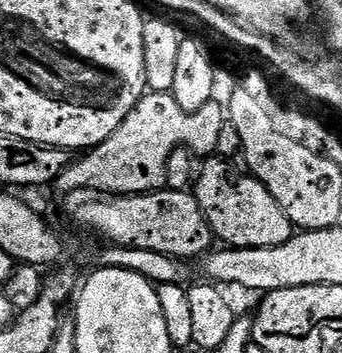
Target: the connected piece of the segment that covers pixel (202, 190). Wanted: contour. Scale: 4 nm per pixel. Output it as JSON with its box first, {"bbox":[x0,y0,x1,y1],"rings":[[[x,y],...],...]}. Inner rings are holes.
{"bbox":[193,159,293,249],"rings":[[[222,159],[208,160],[207,166],[200,168],[193,192],[203,209],[212,234],[219,237],[224,246],[236,249],[256,249],[257,247],[277,247],[293,235],[293,226],[289,215],[269,195],[269,191],[255,177],[244,175],[234,177],[230,173],[228,162]]]}

